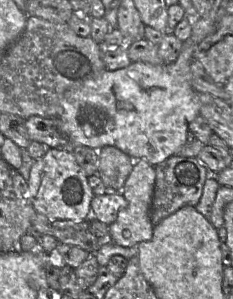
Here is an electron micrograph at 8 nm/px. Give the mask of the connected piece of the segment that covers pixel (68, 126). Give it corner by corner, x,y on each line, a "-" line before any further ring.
192,36
183,42
177,60
170,64
152,65
132,62
129,66
109,71
105,70
97,78
90,80
77,89
67,92
63,111
57,118
62,133
71,141
99,150
114,146
132,159
145,159
152,166
162,163
187,143
189,123
200,110
198,93
191,85
190,64
193,60
195,44

